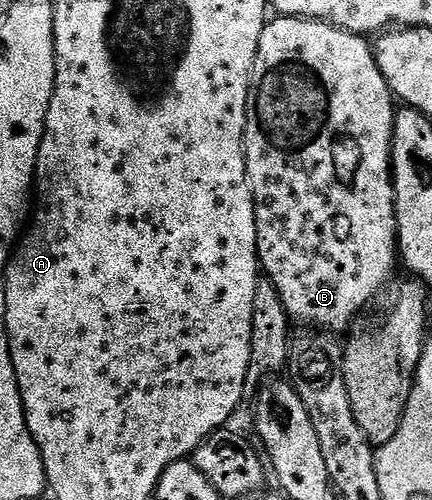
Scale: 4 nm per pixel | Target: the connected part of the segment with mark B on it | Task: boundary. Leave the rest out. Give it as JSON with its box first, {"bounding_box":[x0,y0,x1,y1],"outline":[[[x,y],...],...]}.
{"bounding_box":[244,16,398,334],"outline":[[[300,16],[269,19],[260,35],[248,91],[244,157],[248,167],[248,185],[252,187],[256,207],[256,254],[260,257],[263,275],[277,290],[292,322],[304,324],[300,326],[307,326],[312,330],[327,330],[333,334],[344,331],[347,333],[357,323],[358,317],[365,311],[363,308],[384,287],[389,287],[388,279],[391,278],[396,264],[398,268],[396,191],[392,185],[392,127],[398,108],[386,78],[382,78],[382,70],[378,70],[373,45],[367,44],[368,42],[363,36],[355,36],[321,20],[304,20]]]}

